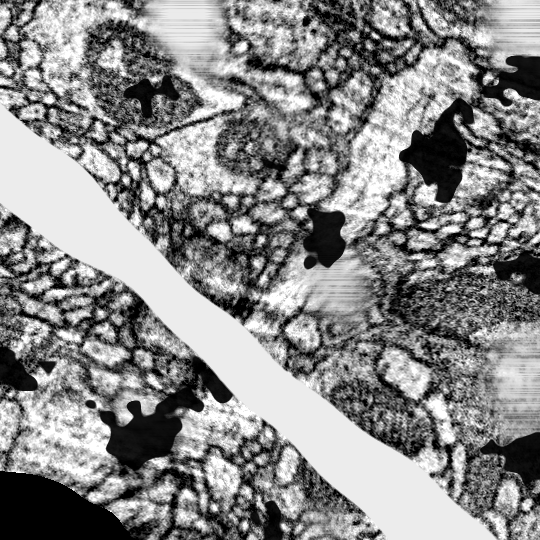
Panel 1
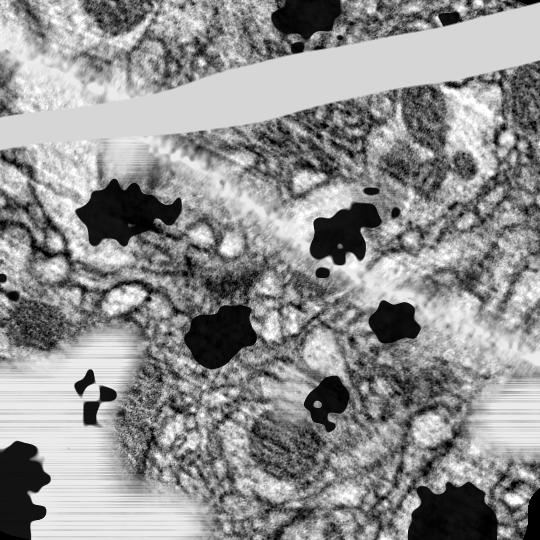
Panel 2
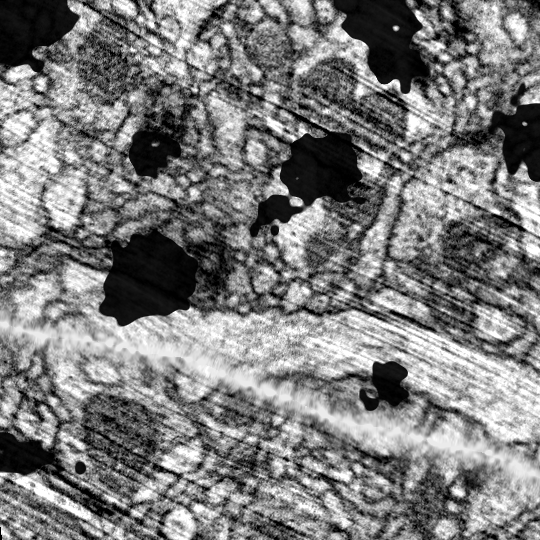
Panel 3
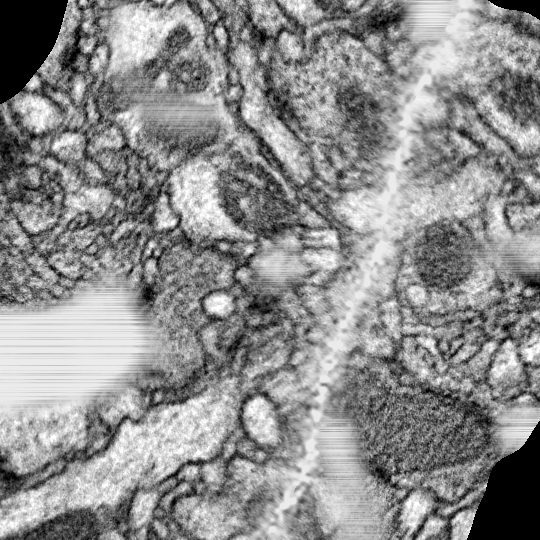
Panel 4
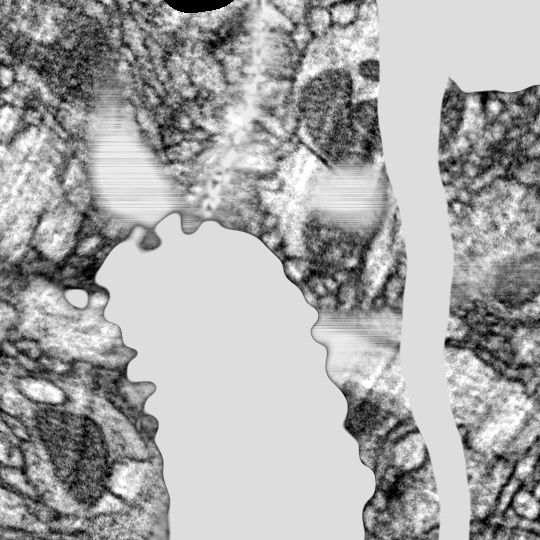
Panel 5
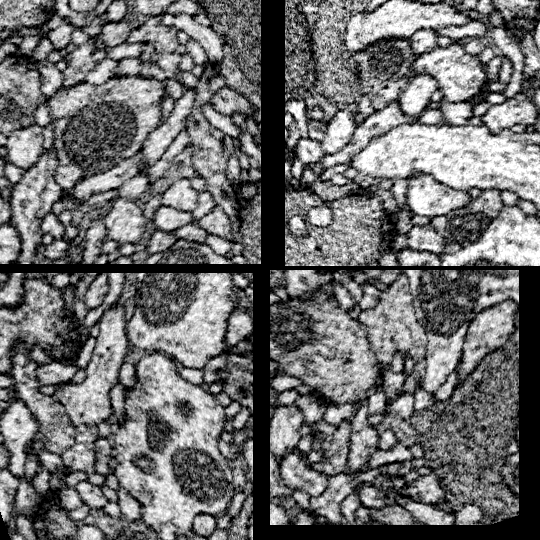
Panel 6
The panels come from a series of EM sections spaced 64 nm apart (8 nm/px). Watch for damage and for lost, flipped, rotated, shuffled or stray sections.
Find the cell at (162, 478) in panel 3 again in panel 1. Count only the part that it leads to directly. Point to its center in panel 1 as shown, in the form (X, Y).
(436, 403)

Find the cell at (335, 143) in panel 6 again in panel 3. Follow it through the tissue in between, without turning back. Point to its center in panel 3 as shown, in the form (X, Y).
(195, 384)

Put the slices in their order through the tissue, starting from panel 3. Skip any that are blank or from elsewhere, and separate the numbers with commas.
3, 5, 1, 4, 2, 6

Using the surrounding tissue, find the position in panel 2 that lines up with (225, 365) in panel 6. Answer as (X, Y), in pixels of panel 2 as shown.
(340, 164)

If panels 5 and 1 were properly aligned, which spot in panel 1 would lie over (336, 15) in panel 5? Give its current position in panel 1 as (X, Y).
(32, 63)

